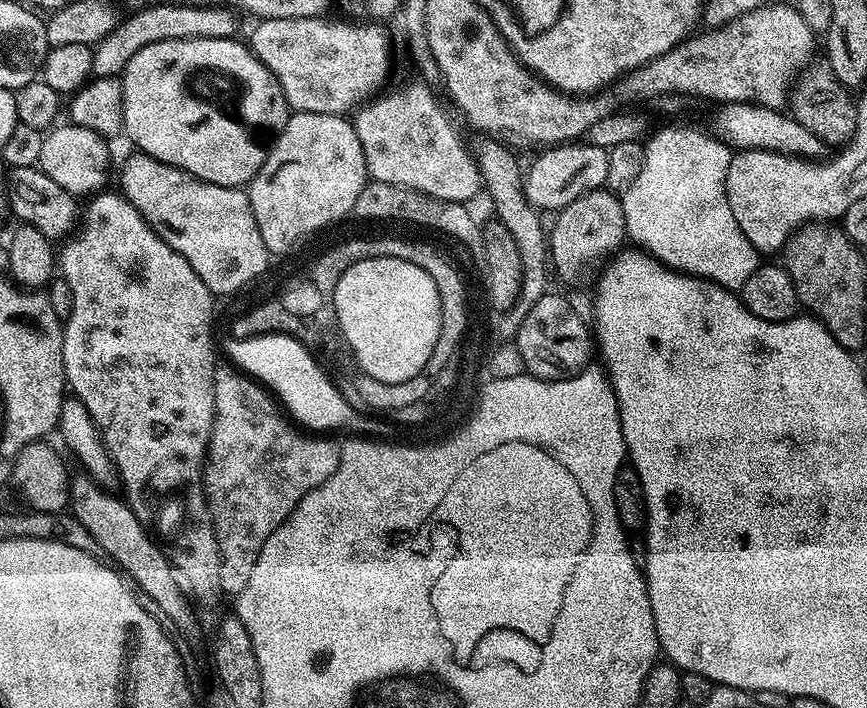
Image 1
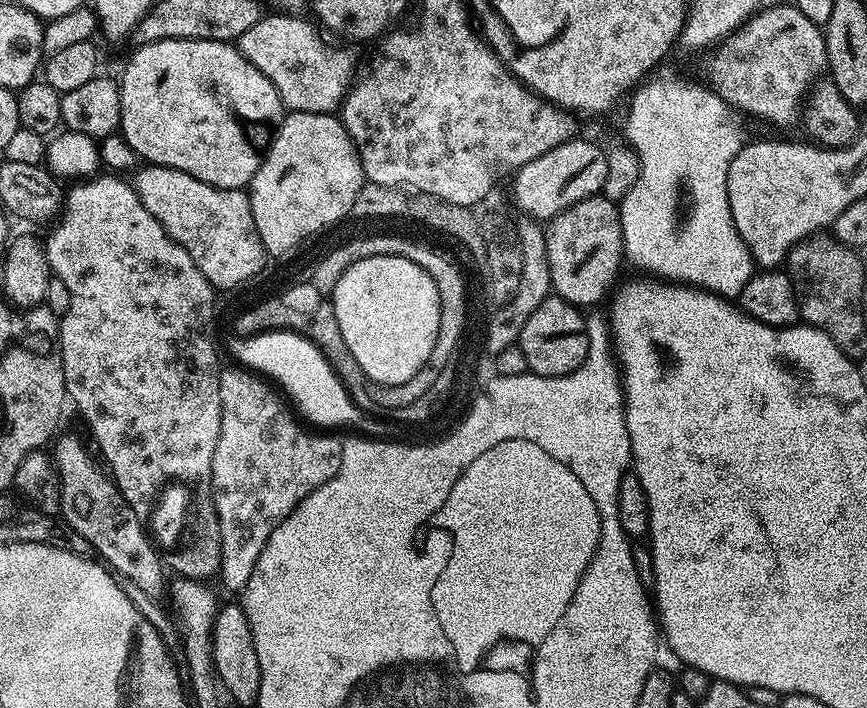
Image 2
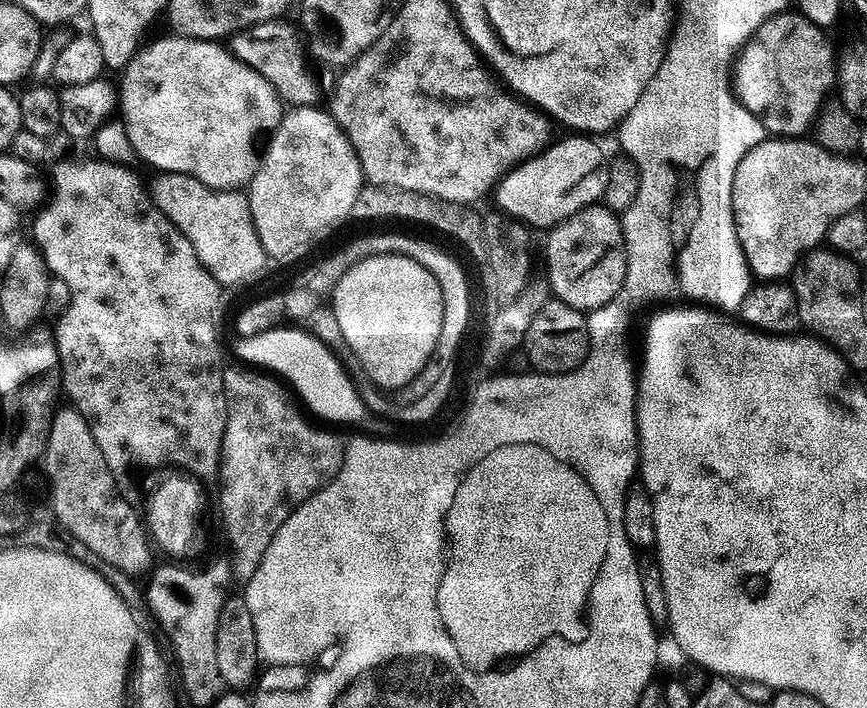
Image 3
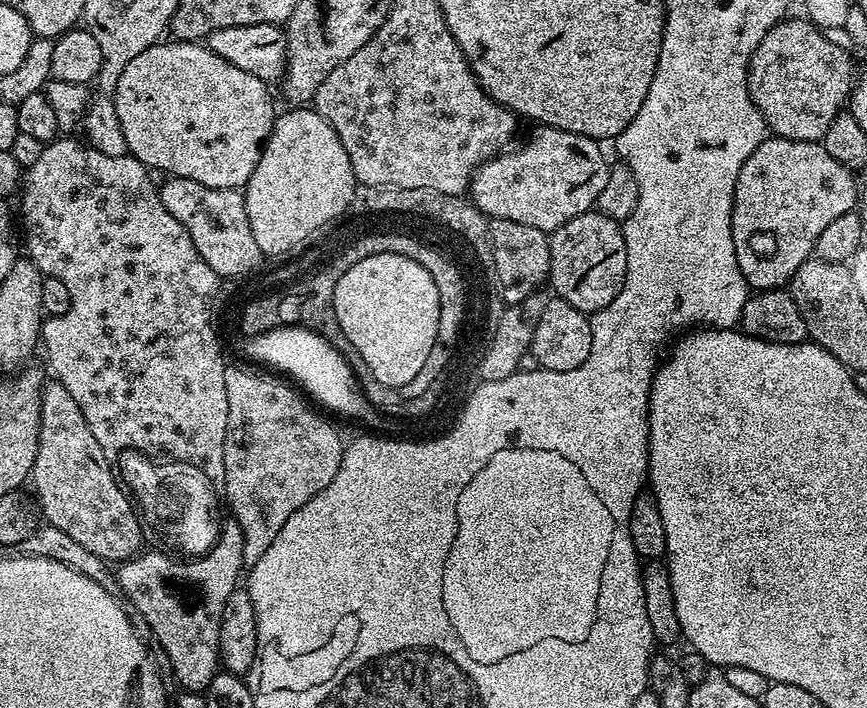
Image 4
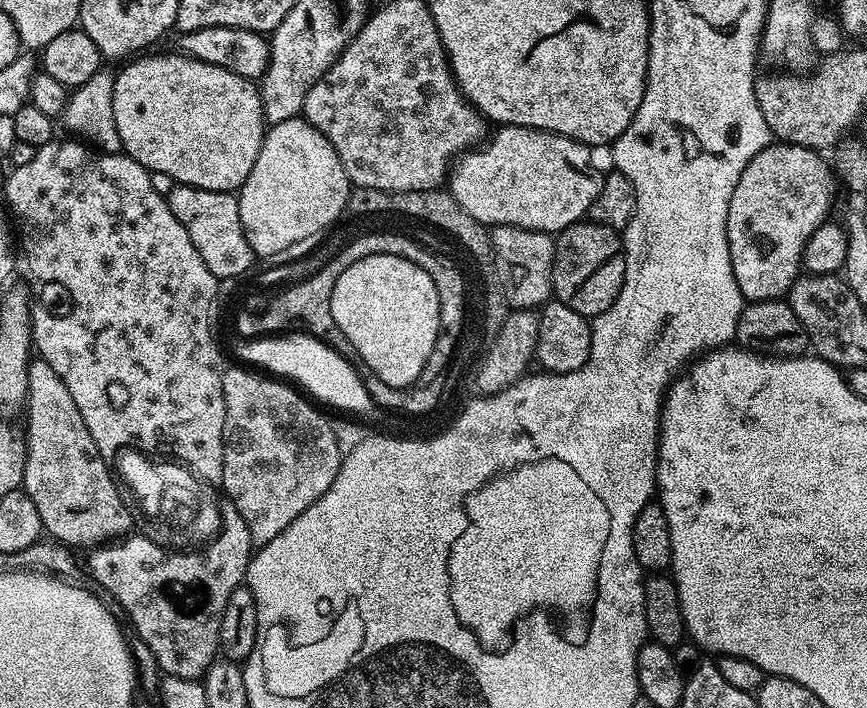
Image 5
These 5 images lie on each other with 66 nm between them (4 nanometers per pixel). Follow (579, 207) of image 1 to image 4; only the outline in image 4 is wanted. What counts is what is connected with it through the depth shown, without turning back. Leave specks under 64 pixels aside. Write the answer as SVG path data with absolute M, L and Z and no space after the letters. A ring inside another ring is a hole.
M598 210L583 212L551 233L548 280L557 297L579 312L601 312L622 290L626 278L626 238L621 221Z

